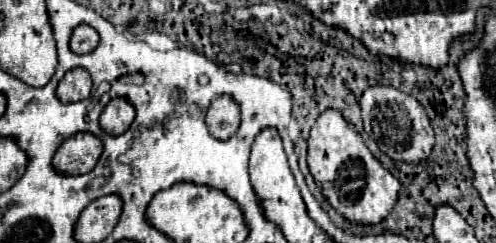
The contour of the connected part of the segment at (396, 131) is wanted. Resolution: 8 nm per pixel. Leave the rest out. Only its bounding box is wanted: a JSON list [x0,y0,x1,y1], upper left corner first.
[359,85,435,163]

